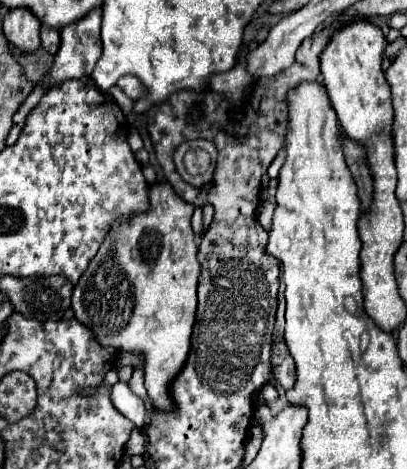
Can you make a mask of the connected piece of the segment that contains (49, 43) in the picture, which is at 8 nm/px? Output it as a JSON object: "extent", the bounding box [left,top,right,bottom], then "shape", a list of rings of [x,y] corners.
{"extent":[41,27,61,55],"shape":[[[43,27],[41,29],[41,47],[55,55],[59,51],[59,43],[61,43],[61,37],[59,37],[59,31],[57,29],[51,29],[51,27]]]}

